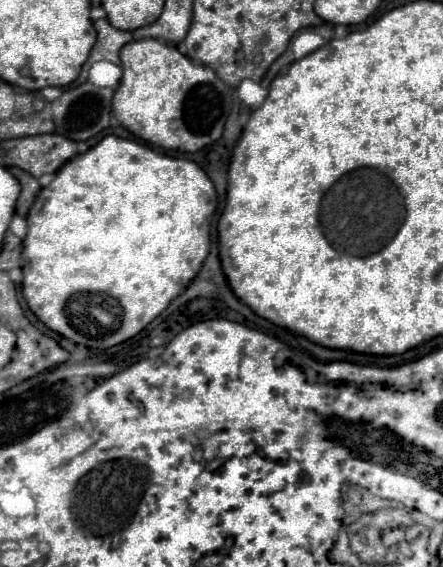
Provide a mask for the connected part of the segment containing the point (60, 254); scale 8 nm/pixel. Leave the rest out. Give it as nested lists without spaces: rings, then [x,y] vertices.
[[[107,135],[87,153],[77,155],[75,159],[67,161],[55,173],[55,179],[45,189],[39,191],[33,207],[29,209],[29,215],[27,215],[29,233],[23,239],[23,253],[21,253],[21,261],[25,261],[21,267],[23,269],[23,297],[29,305],[29,309],[51,331],[87,347],[87,349],[97,349],[97,347],[107,349],[107,347],[113,347],[113,345],[119,345],[119,343],[131,339],[141,329],[145,329],[199,273],[210,250],[210,216],[215,212],[215,207],[217,207],[215,185],[197,163],[158,152],[139,141],[129,141],[129,139],[121,139],[115,135]]]

